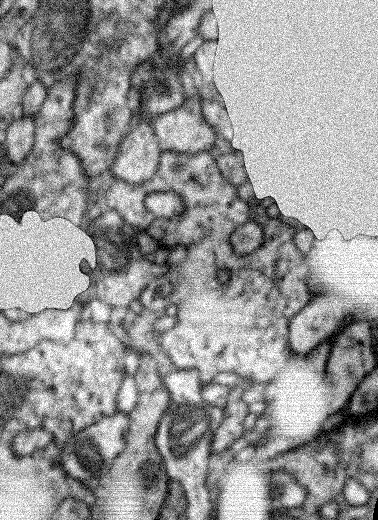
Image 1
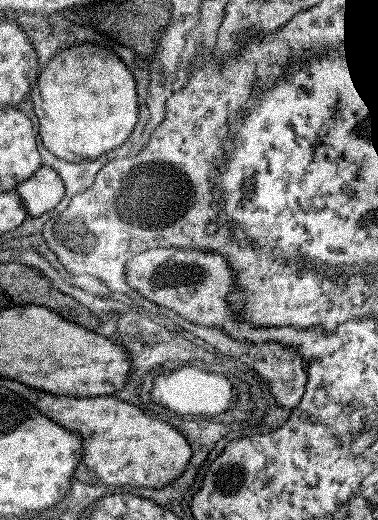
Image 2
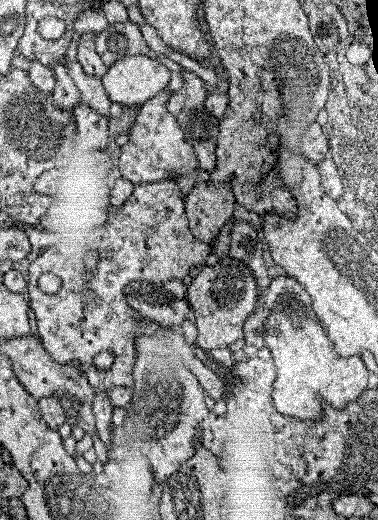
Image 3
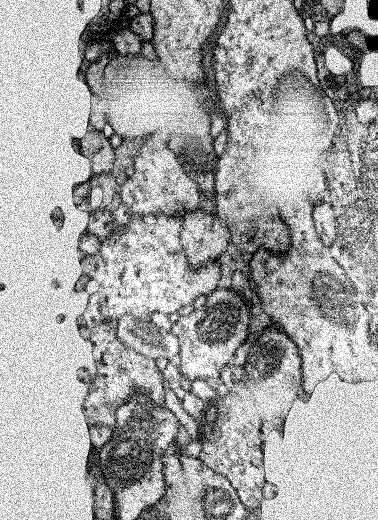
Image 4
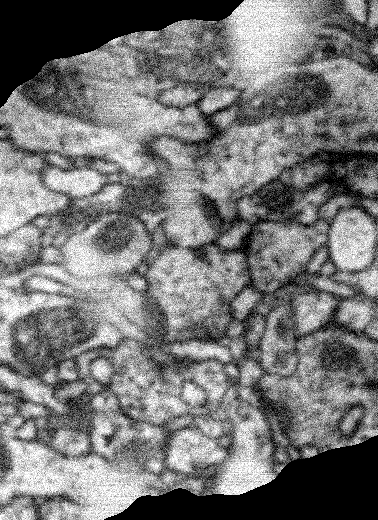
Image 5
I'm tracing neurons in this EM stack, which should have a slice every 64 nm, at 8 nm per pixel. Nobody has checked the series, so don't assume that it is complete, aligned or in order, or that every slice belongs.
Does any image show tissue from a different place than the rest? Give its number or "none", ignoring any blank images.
2

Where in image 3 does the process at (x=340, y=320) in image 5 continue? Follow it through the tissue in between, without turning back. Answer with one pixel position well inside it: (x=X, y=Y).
(x=66, y=96)

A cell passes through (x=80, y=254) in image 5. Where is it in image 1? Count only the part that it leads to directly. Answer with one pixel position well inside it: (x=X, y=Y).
(x=120, y=273)

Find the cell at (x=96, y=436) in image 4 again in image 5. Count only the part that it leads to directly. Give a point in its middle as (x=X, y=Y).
(x=66, y=370)

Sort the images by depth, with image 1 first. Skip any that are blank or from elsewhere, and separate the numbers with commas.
1, 4, 3, 5

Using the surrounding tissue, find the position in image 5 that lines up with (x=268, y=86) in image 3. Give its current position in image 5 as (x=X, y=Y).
(x=294, y=121)

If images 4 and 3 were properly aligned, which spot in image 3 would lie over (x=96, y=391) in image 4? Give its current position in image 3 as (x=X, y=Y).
(x=114, y=361)

